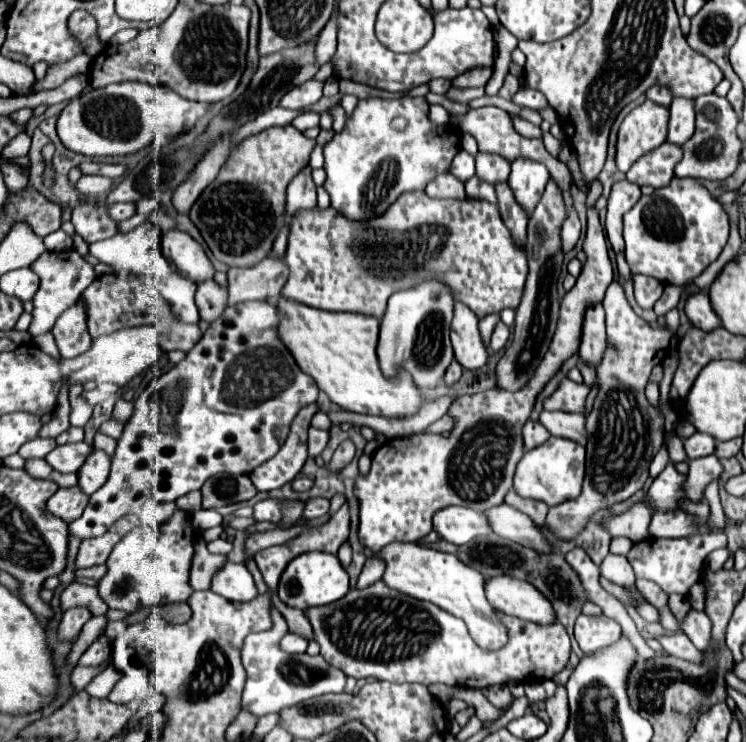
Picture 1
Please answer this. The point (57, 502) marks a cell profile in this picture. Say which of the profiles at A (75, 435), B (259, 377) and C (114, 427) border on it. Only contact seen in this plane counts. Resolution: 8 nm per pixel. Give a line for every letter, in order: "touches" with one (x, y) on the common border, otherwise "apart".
A: apart
B: touches (83, 511)
C: apart

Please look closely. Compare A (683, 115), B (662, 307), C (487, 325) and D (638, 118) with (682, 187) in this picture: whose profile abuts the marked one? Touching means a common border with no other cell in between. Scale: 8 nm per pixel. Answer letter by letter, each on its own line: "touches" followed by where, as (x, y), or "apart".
A: apart
B: touches (675, 284)
C: apart
D: apart

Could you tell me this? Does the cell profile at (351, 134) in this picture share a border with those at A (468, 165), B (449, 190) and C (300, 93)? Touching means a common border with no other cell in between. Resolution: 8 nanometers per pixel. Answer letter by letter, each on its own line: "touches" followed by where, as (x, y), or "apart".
A: touches (453, 157)
B: touches (433, 177)
C: apart

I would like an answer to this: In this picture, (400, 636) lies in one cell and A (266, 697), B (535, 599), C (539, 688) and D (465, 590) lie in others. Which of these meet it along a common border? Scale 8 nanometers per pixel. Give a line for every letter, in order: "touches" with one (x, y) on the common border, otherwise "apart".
A: touches (333, 664)
B: touches (525, 619)
C: touches (538, 679)
D: touches (455, 616)

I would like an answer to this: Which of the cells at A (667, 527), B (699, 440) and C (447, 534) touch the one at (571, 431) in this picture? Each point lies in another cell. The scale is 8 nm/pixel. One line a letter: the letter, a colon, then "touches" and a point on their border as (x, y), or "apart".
A: apart
B: apart
C: apart

